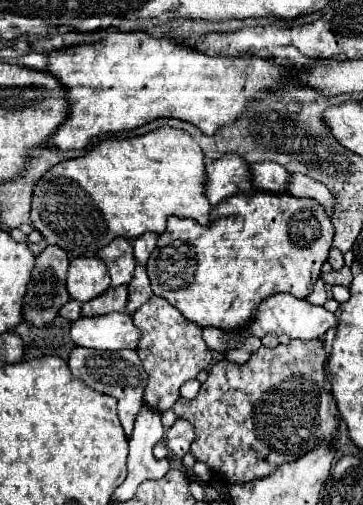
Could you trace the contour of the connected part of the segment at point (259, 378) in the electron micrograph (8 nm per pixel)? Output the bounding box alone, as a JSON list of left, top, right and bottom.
[173,339,337,485]

